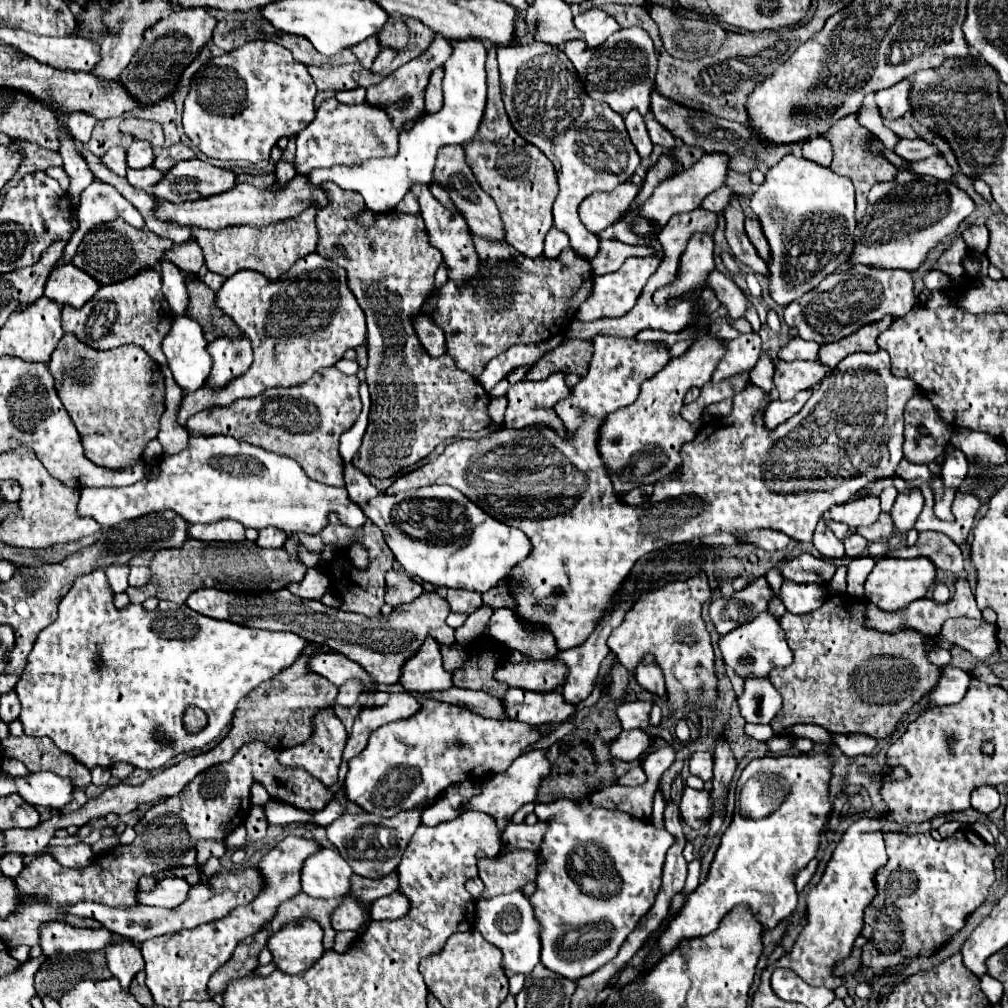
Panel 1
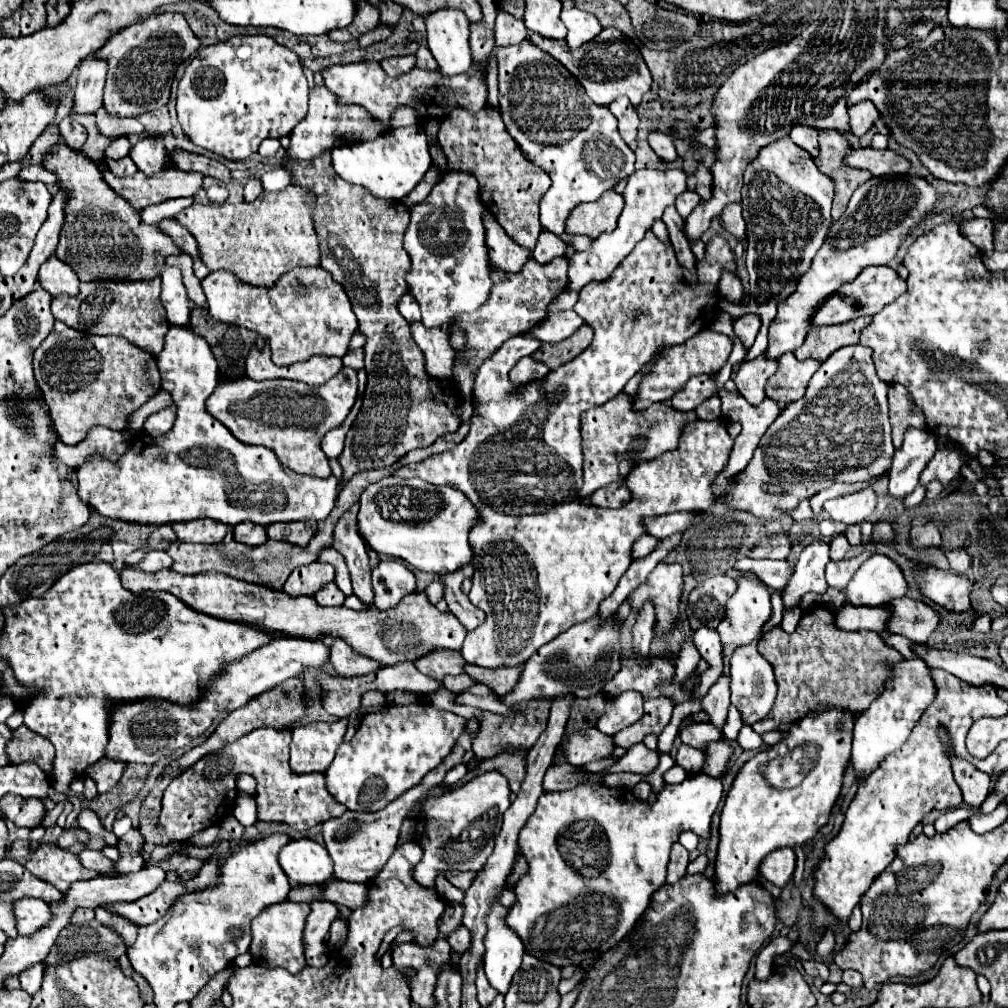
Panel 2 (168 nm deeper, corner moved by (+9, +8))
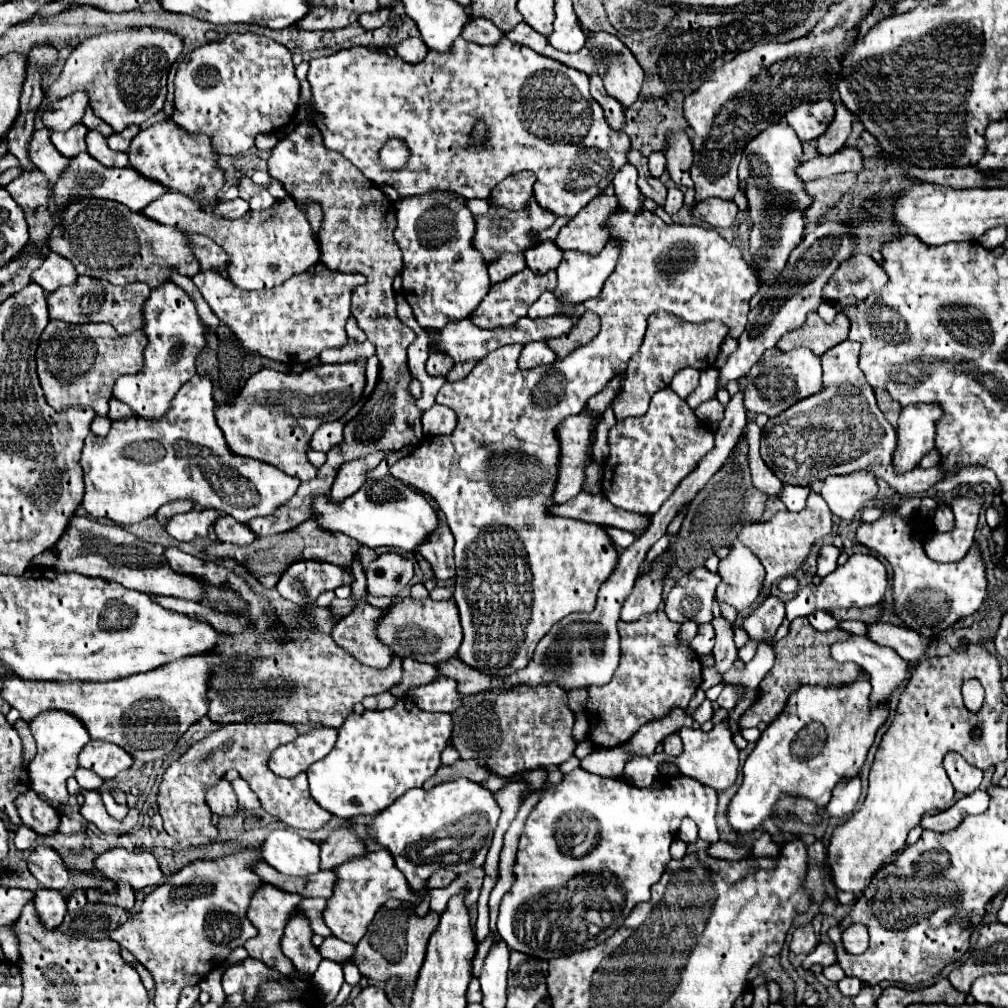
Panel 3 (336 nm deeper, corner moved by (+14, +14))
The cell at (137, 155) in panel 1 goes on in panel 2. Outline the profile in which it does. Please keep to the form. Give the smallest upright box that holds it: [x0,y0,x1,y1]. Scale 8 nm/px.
[129,138,171,174]

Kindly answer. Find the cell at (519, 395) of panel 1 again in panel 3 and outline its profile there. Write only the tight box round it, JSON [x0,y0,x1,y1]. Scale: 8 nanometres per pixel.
[520,340,556,368]

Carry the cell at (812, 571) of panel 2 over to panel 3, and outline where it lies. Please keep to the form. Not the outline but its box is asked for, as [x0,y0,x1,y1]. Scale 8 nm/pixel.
[742,596,784,642]

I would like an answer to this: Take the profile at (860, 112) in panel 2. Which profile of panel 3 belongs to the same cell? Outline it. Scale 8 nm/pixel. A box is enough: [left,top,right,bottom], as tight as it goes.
[816,106,856,156]

